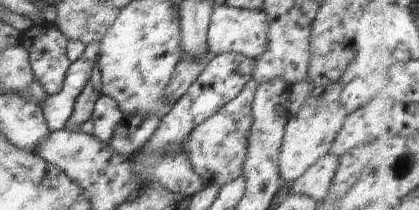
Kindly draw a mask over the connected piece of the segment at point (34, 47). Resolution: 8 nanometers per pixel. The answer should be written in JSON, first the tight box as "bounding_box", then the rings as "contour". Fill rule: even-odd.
{"bounding_box":[20,21,72,95],"contour":[[[44,21],[21,33],[20,46],[28,53],[30,68],[36,82],[47,95],[57,95],[72,64],[66,54],[68,39],[56,25]]]}

